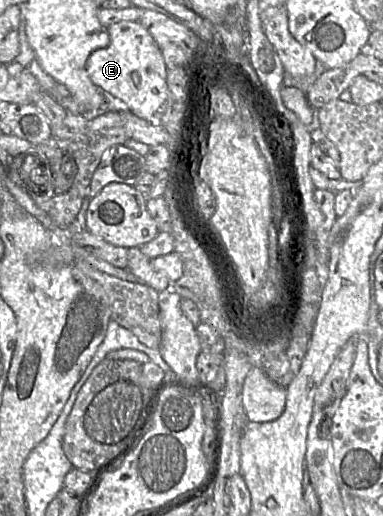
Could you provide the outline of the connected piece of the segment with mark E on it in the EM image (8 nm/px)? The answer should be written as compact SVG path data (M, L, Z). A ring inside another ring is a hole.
M120 21L118 23L114 23L108 27L108 32L110 36L110 43L106 48L100 48L94 50L89 57L87 58L85 64L85 70L87 72L88 77L92 81L92 83L98 87L102 92L106 92L110 94L113 98L115 98L116 105L122 106L122 108L130 111L135 116L146 120L151 123L160 123L160 118L164 113L164 107L166 105L167 97L168 97L168 86L167 86L167 72L168 68L164 61L163 55L157 46L155 40L149 33L149 31L139 22L139 21Z

